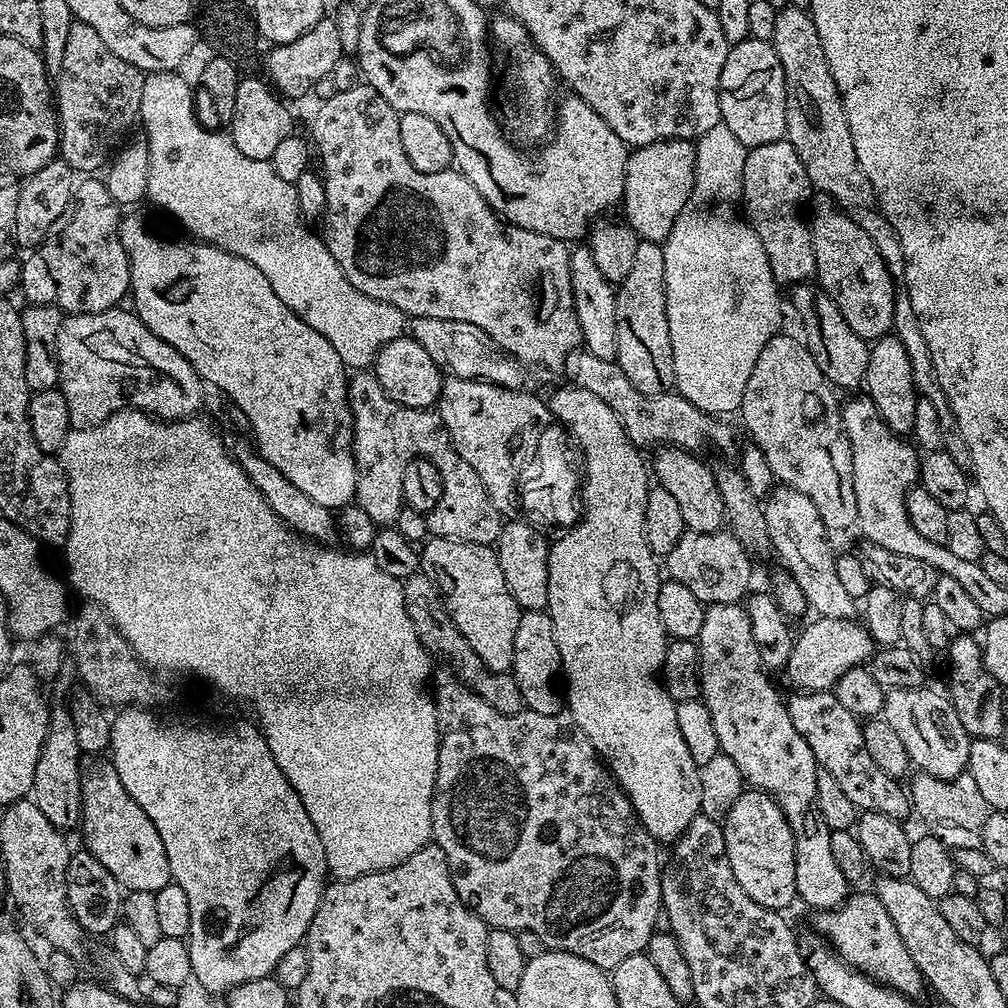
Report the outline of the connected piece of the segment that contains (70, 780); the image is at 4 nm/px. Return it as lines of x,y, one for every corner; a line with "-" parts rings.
53,703
48,710
48,729
42,746
42,754
38,754
38,766
34,766
34,782
32,783
31,799
50,818
56,828
69,830
81,823
80,807
80,770
82,753
78,746
78,733
74,731
74,718
70,718
68,704

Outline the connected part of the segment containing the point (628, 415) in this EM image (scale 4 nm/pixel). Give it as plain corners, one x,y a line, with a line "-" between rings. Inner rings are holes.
586,350
571,352
566,358
562,375
567,383
574,388
590,390
597,398
602,398
610,410
622,422
630,442
641,450
647,450
651,444
655,446
675,446
685,450
700,450
703,444
713,444
716,448
728,452
736,444
736,436
723,424
723,419
713,418
698,406
694,406
685,396
673,390
662,394
642,394
626,378
622,366
615,360
597,358

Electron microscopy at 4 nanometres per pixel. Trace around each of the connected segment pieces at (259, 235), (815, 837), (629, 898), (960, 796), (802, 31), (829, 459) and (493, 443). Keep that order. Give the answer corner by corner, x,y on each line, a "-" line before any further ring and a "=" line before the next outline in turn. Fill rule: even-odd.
148,74
144,77
138,120
141,125
144,123
144,132
148,135
146,143
148,157
150,158
150,170
146,195
147,203
150,202
154,207
161,208
166,215
173,216
188,231
185,233
189,237
202,240
206,244
218,246
238,258
246,258
246,262
254,262
254,266
258,266
258,270
262,270
262,274
266,274
266,279
270,281
270,286
274,286
274,294
278,294
278,298
282,298
282,302
286,302
286,306
290,306
290,310
294,314
298,314
298,318
302,318
302,322
306,322
306,326
318,330
318,334
322,334
322,338
326,338
326,342
330,342
330,346
334,346
334,350
338,350
338,358
342,358
344,365
352,370
367,369
375,361
377,354
382,350
382,346
386,346
386,342
394,342
394,338
405,335
406,317
404,312
398,310
398,306
390,306
386,302
378,302
374,298
362,294
362,290
358,290
358,286
354,286
354,282
350,282
346,278
346,274
342,274
338,262
334,262
334,254
330,254
330,250
325,246
323,239
317,233
315,236
308,229
311,228
309,221
305,220
298,210
298,194
294,185
290,182
285,182
282,178
278,178
278,174
274,174
269,161
246,158
242,154
242,150
238,150
238,146
234,146
231,135
224,133
223,136
220,132
211,132
210,129
203,128
200,125
199,118
196,117
196,104
192,101
192,92
194,96
193,85
191,88
180,77
180,74
=
743,603
709,604
704,609
702,630
698,637
700,650
700,694
704,705
710,710
714,721
714,734
718,734
720,751
734,761
734,766
742,770
742,778
753,789
768,793
778,802
790,830
794,834
794,882
797,897
812,907
812,910
831,910
843,904
850,895
850,882
834,862
834,849
830,846
832,829
826,826
816,805
818,782
814,750
806,746
806,738
794,730
785,697
768,681
758,646
754,646
754,634
750,632
748,609
=
437,671
434,676
434,703
436,706
436,729
440,735
440,749
438,750
438,774
436,775
436,785
432,791
432,840
442,850
442,854
446,854
446,862
449,870
452,871
452,885
463,904
467,904
489,928
505,928
511,932
521,932
522,930
530,930
534,934
538,934
538,938
542,938
545,949
555,950
557,952
569,952
578,958
582,958
586,962
590,962
594,966
611,970
618,966
618,962
630,958
630,954
638,954
647,949
653,932
657,931
659,922
662,920
662,886
660,885
660,873
662,871
662,856
656,853
658,841
642,826
642,822
637,818
632,803
628,800
628,795
620,789
620,784
612,776
608,770
608,765
600,759
600,756
594,750
594,746
590,742
590,738
586,738
586,734
582,734
582,726
578,726
578,722
574,722
572,713
562,710
558,714
538,714
537,712
529,712
521,710
515,716
507,716
498,710
494,710
494,706
490,706
490,702
486,702
482,698
478,698
478,694
474,694
474,690
468,687
463,680
457,678
451,671
=
917,771
911,777
910,804
920,815
920,820
925,824
931,835
937,836
950,850
960,847
980,847
982,842
982,826
986,826
989,806
986,798
978,790
974,778
967,774
957,776
955,780
943,780
937,776
922,771
=
789,6
778,12
778,23
774,26
774,38
770,43
782,62
786,82
784,135
792,143
794,150
798,150
798,158
802,158
802,166
806,166
806,174
813,189
816,192
824,192
855,224
862,226
862,230
870,234
870,242
878,246
878,254
882,254
893,278
903,277
905,259
902,254
902,242
898,242
898,234
894,234
890,222
880,211
874,190
858,162
858,154
854,154
854,138
850,138
850,122
846,122
844,103
834,82
834,74
830,74
826,50
822,50
822,38
818,36
811,14
803,7
795,8
795,6
=
774,335
770,342
766,342
766,346
762,346
762,354
758,354
754,370
750,370
750,382
746,382
746,394
742,394
738,416
744,419
752,435
751,443
765,455
775,479
785,488
806,494
806,498
814,502
825,528
833,533
844,532
847,528
855,529
858,506
854,498
852,451
844,432
844,423
840,417
842,408
838,400
836,404
837,393
819,369
805,341
784,335
=
452,374
440,387
438,411
456,452
474,466
474,474
478,474
482,486
486,486
494,510
498,510
501,518
515,517
520,470
550,423
547,403
531,396
528,390
503,388

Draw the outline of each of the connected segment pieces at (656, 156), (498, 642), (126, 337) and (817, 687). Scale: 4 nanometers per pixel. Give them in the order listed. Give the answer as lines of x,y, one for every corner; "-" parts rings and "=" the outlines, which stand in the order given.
659,140
629,155
622,216
641,240
667,240
682,206
690,198
695,173
696,145
690,140
=
432,536
419,549
419,571
429,576
444,602
449,618
458,626
462,638
470,642
470,650
495,672
511,673
514,662
514,634
522,609
508,593
502,566
495,547
465,540
447,540
=
117,306
94,314
68,314
58,330
58,387
66,398
66,410
70,410
72,428
98,426
123,408
139,408
158,420
187,420
188,417
197,415
204,404
206,385
194,366
190,366
188,359
178,354
174,346
151,332
135,311
123,312
122,309
123,307
=
812,618
793,639
788,655
786,672
793,689
801,692
827,692
835,689
838,678
846,670
867,665
874,655
872,636
859,619
849,618

